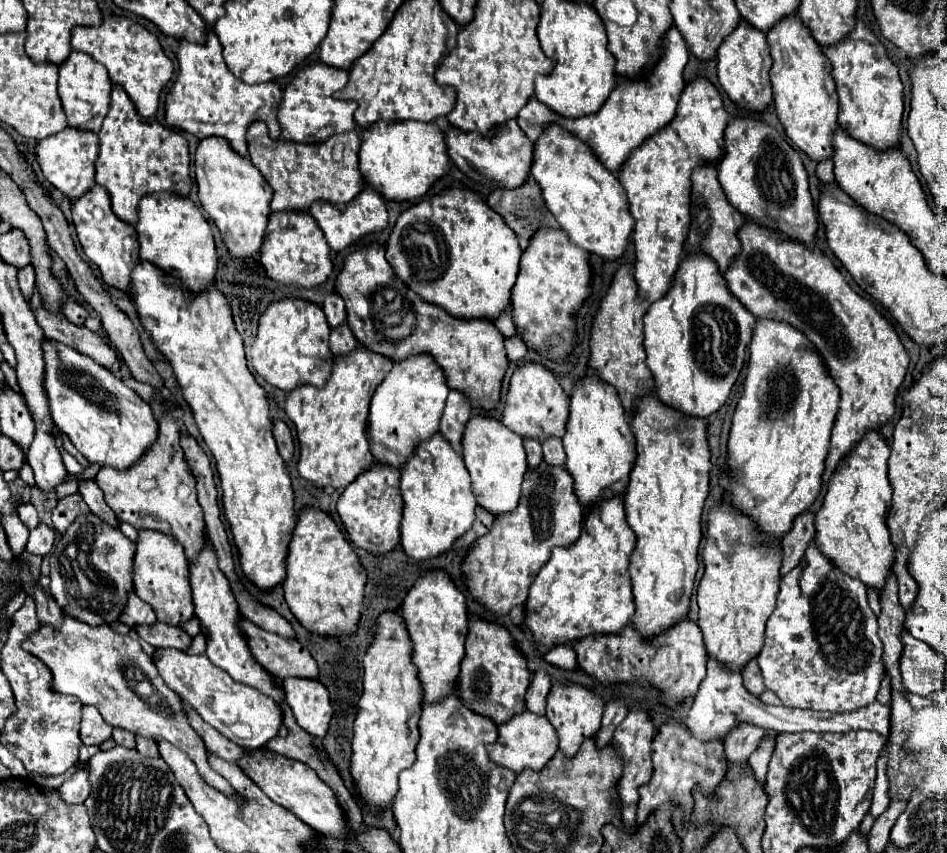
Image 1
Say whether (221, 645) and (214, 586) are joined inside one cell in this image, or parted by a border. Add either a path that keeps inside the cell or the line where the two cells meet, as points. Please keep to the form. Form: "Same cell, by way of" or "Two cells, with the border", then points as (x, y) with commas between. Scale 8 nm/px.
Same cell, by way of (211, 602)

